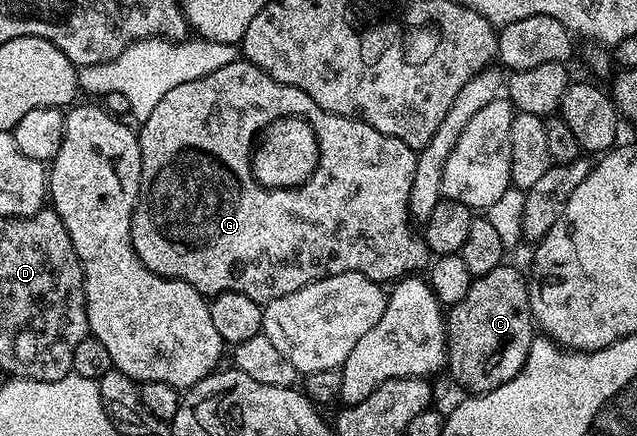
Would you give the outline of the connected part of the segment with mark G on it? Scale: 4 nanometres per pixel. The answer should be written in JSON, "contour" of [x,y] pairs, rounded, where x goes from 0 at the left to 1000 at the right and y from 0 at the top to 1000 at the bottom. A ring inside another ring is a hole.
{"contour":[[[386,135],[367,140],[316,181],[303,181],[297,190],[284,190],[284,200],[272,200],[272,209],[259,209],[253,236],[240,245],[234,273],[228,273],[217,289],[215,312],[221,337],[221,401],[218,404],[218,459],[206,486],[206,564],[229,617],[250,635],[264,635],[268,644],[289,644],[320,677],[377,672],[391,677],[391,686],[399,690],[418,695],[429,686],[441,686],[441,677],[454,677],[485,649],[504,642],[505,635],[564,626],[601,654],[609,649],[608,644],[617,649],[653,628],[661,622],[658,617],[666,619],[675,601],[677,583],[673,585],[670,576],[669,557],[648,525],[650,514],[642,477],[642,438],[647,436],[656,360],[653,344],[626,319],[617,319],[579,291],[567,273],[532,268],[526,259],[501,250],[498,236],[491,236],[491,227],[479,218],[479,209],[435,190],[394,140]],[[458,264],[474,268],[495,289],[495,312],[501,317],[501,381],[484,415],[477,415],[465,431],[414,433],[394,399],[394,356],[403,323],[403,307],[438,268]]]}

